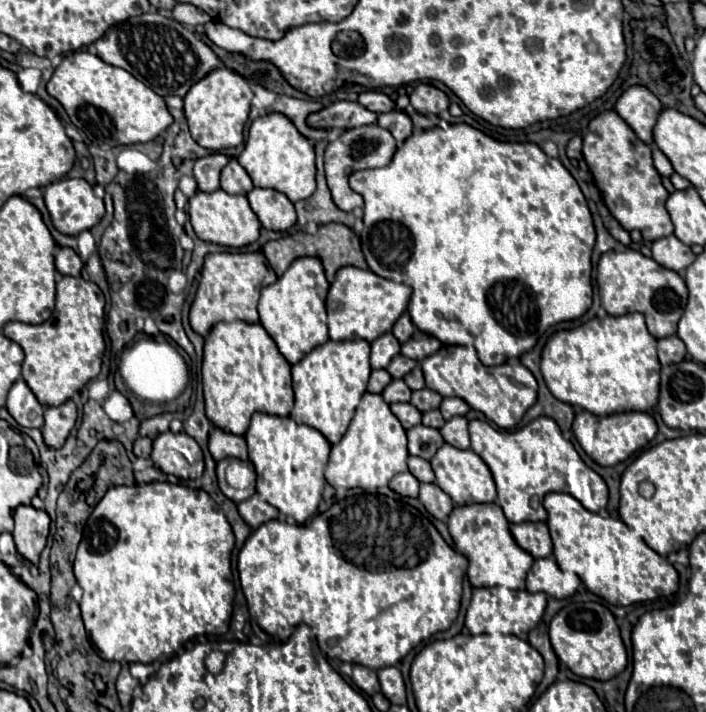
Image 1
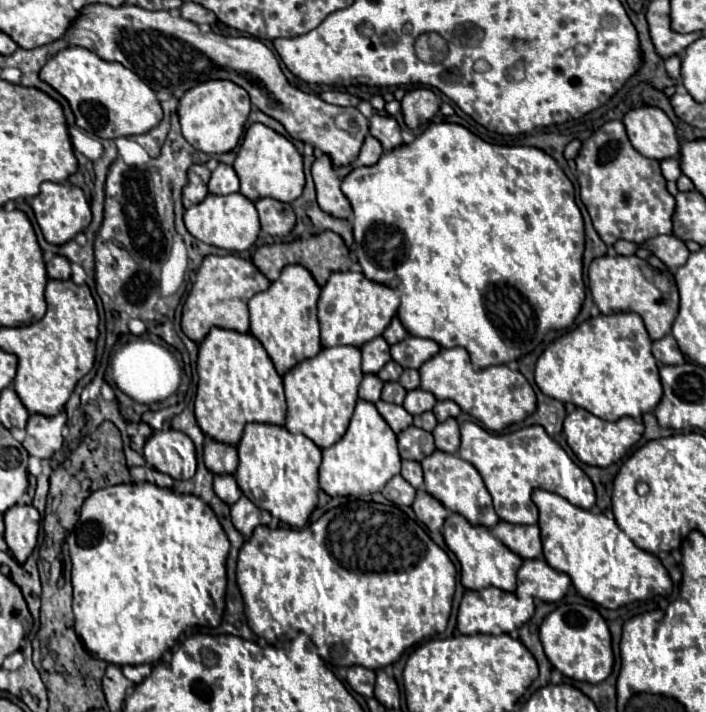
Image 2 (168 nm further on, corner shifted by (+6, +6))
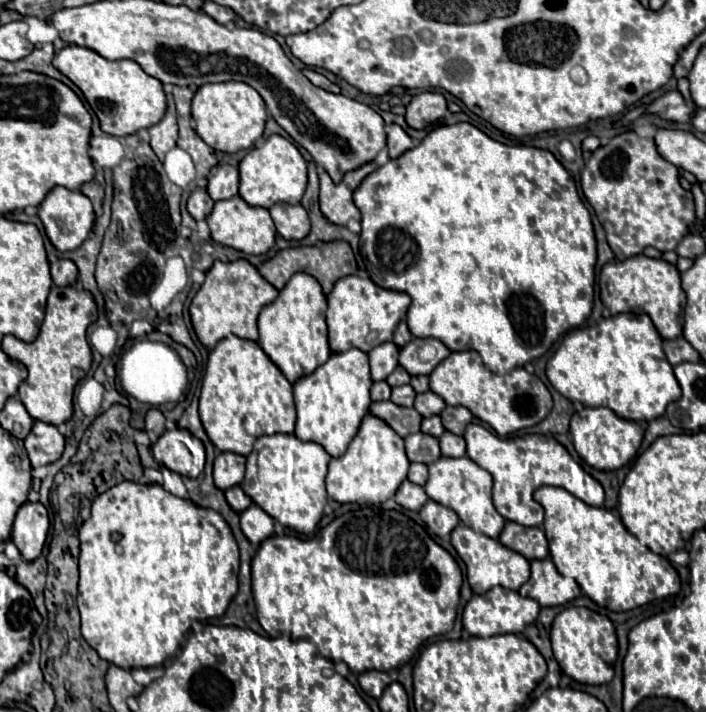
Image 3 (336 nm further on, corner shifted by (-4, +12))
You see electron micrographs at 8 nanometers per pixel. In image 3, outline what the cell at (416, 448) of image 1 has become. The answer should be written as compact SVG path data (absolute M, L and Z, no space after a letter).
M412 434L404 438L406 442L406 454L410 462L422 462L422 464L432 464L440 458L440 448L438 440L428 434Z

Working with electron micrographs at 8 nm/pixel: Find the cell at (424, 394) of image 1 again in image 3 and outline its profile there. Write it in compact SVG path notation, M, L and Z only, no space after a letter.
M424 392L424 394L418 394L416 396L416 402L414 402L414 408L416 412L422 416L422 418L428 418L428 416L436 416L444 410L444 400L440 396L436 396L434 392Z

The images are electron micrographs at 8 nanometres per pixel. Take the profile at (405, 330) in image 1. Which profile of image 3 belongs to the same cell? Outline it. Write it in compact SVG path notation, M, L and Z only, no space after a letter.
M402 320L400 322L400 326L396 328L396 332L394 332L394 344L398 346L398 348L402 348L404 344L408 344L412 340L412 334L410 334L410 330L408 330L408 326L406 326L406 322Z

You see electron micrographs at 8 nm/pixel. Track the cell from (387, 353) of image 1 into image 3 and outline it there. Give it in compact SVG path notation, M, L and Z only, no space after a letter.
M384 342L376 346L372 352L368 352L370 358L370 374L372 380L386 380L392 370L398 366L398 348L394 342Z

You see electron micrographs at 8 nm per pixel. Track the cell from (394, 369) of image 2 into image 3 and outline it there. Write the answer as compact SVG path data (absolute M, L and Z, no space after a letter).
M396 368L388 378L386 378L386 382L394 388L394 386L402 386L402 384L408 384L410 382L410 374L408 372L404 372L404 368Z

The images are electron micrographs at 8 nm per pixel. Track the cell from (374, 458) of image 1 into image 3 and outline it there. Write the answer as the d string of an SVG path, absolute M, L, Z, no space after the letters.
M368 414L344 456L330 460L326 490L338 504L382 504L384 500L390 500L398 486L406 480L408 466L410 462L404 452L404 440L396 436L396 432L392 432L384 420L376 420L376 416Z

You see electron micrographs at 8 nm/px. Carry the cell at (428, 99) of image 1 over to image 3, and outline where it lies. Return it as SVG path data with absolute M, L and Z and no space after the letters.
M422 92L406 106L406 124L416 130L428 128L430 124L444 118L446 110L446 100L440 92Z

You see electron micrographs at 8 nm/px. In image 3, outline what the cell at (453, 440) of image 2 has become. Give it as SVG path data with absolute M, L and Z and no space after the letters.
M444 432L440 438L440 452L446 458L462 458L466 456L466 448L464 448L464 438L462 436L452 436L450 432Z

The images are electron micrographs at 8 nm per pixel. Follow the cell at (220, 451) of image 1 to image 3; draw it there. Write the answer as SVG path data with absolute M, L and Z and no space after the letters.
M220 452L214 460L214 484L218 490L228 490L238 486L244 478L246 458L232 452Z

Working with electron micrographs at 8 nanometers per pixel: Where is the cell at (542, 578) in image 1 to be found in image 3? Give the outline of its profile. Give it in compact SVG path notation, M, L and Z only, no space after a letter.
M550 558L530 562L530 578L518 590L520 596L534 598L540 606L562 606L578 598L580 586L572 578L558 574Z

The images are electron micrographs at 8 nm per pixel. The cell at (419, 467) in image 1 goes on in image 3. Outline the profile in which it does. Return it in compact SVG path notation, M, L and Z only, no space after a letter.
M410 464L408 480L410 480L412 484L424 486L426 480L428 480L428 466L426 466L426 464Z

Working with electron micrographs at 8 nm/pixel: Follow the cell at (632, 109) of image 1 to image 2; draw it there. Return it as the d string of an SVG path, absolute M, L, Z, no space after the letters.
M656 106L632 108L624 116L632 146L654 160L678 156L678 138L670 118Z

